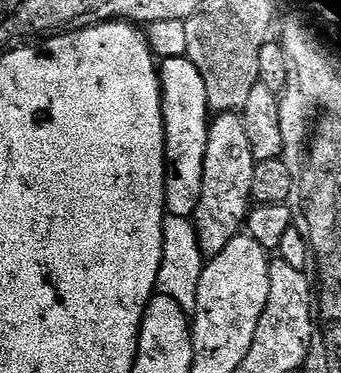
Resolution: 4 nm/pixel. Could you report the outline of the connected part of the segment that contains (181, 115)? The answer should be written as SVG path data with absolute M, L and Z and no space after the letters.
M186 56L163 59L160 64L160 79L162 82L162 117L164 118L164 130L166 131L166 159L168 161L169 171L172 173L166 177L166 211L172 216L190 218L193 217L195 210L198 209L200 196L204 190L204 154L208 150L208 134L212 130L212 124L209 124L209 120L212 119L212 113L210 103L208 102L208 90L204 86L204 78L200 74L200 70L196 70L194 63Z

